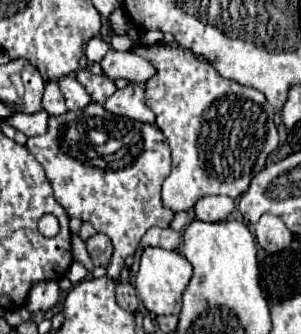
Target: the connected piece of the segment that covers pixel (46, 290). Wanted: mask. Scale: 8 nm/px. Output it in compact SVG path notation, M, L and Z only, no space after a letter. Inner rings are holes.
M47 280L47 282L39 282L33 286L25 306L29 312L51 310L57 304L57 300L59 300L59 286L55 280Z

